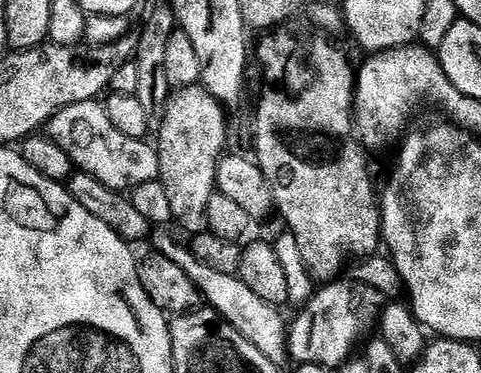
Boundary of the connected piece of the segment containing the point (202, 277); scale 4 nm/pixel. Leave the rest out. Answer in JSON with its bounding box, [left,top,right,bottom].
[152,229,288,357]

